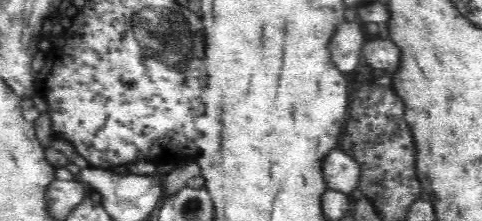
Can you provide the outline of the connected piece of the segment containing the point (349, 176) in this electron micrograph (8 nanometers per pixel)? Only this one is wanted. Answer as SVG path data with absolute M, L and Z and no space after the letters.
M333 149L326 157L323 174L328 187L350 196L356 194L360 181L360 168L352 157L341 149Z

